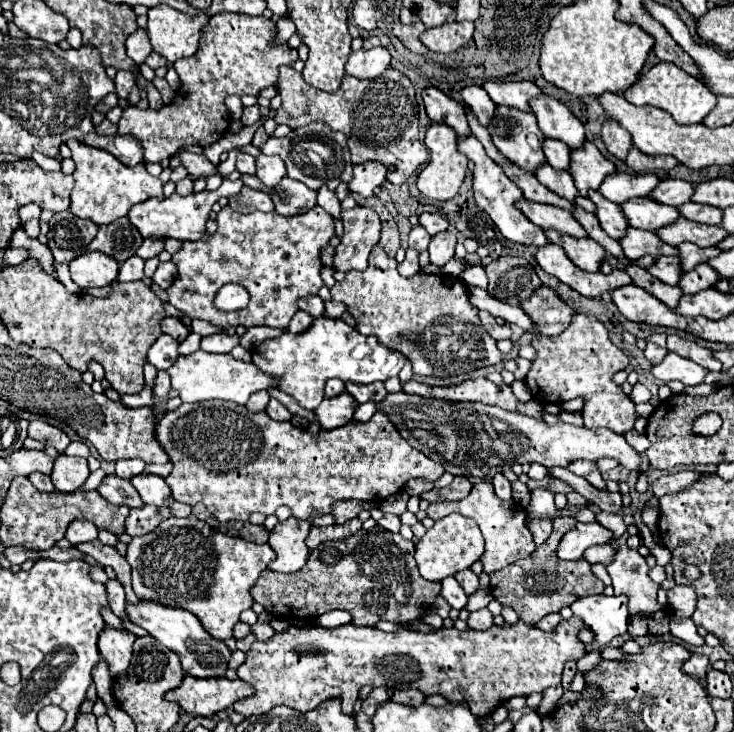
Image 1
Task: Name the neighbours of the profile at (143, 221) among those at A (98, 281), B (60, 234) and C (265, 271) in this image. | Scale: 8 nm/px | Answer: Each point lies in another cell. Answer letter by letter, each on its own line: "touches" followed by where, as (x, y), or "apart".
A: apart
B: apart
C: touches (196, 239)

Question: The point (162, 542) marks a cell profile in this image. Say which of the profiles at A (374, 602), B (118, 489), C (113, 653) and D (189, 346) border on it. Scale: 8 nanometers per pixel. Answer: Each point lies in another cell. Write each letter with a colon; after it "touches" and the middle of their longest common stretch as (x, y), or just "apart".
A: touches (255, 583)
B: apart
C: apart
D: apart

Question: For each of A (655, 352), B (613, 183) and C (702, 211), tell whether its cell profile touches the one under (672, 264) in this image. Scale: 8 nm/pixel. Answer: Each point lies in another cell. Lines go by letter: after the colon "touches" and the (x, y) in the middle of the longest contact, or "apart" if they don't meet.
A: apart
B: apart
C: apart

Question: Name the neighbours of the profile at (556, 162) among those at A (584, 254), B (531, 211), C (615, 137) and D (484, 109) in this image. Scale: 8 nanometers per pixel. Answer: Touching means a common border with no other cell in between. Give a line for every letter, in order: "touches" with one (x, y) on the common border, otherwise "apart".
A: apart
B: apart
C: apart
D: apart

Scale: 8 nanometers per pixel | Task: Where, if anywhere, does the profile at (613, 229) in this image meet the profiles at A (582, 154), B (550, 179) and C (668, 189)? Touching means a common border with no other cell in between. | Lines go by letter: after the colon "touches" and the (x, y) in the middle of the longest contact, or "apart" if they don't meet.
A: touches (590, 189)
B: touches (592, 203)
C: apart

